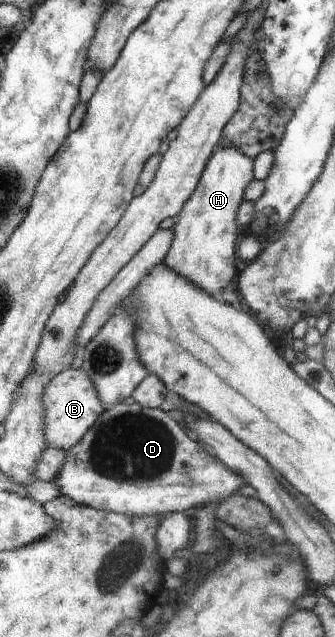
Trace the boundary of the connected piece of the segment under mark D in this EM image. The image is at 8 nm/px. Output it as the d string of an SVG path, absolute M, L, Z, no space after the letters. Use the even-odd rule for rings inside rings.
M121 402L108 410L85 438L68 451L68 461L59 478L62 494L75 502L108 513L134 514L135 517L167 516L211 505L213 501L221 502L239 492L245 484L244 477L233 472L219 456L198 444L175 415L137 402L132 405Z

